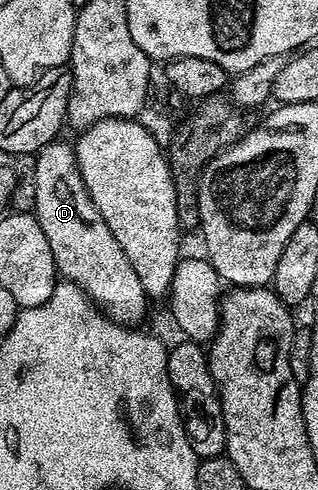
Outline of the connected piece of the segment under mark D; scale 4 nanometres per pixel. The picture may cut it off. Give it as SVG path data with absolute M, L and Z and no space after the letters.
M62 142L48 144L46 148L36 153L37 165L33 168L33 204L39 226L43 226L43 234L47 234L47 246L51 246L51 254L55 258L58 273L68 283L80 288L94 305L102 308L104 315L115 324L137 326L145 316L147 297L143 290L143 282L139 282L139 274L127 262L127 254L115 242L115 234L103 222L103 214L95 206L91 194L85 189L81 172L77 168L77 153Z

